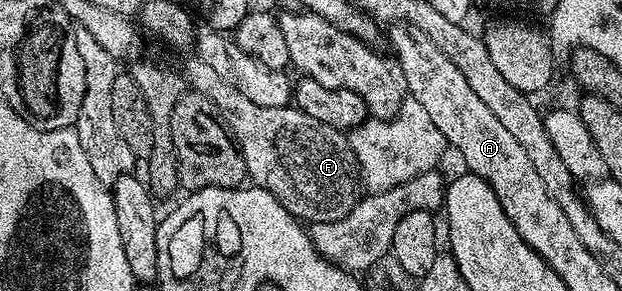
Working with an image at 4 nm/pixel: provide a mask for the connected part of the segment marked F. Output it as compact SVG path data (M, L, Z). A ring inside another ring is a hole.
M191 57L187 61L184 75L188 80L189 90L208 97L208 101L212 101L212 105L216 105L216 109L222 114L227 131L234 136L238 152L244 157L249 182L271 191L295 219L310 225L336 222L356 206L360 200L360 168L349 138L343 132L332 125L324 125L324 121L316 121L316 117L308 117L308 113L301 111L297 105L269 107L248 101L248 97L244 97L244 93L240 93L236 85L224 81L224 77L220 77L220 73L212 69L212 65L207 65L200 58Z

